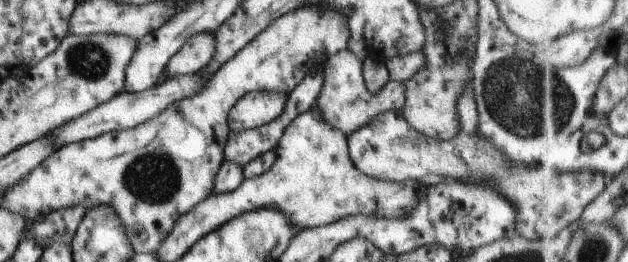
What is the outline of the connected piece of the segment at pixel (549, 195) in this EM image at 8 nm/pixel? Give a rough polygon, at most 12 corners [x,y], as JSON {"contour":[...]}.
{"contour":[[470,84],[455,140],[388,110],[346,136],[359,172],[488,185],[519,236],[561,232],[609,183],[603,171],[507,162],[480,135]]}

